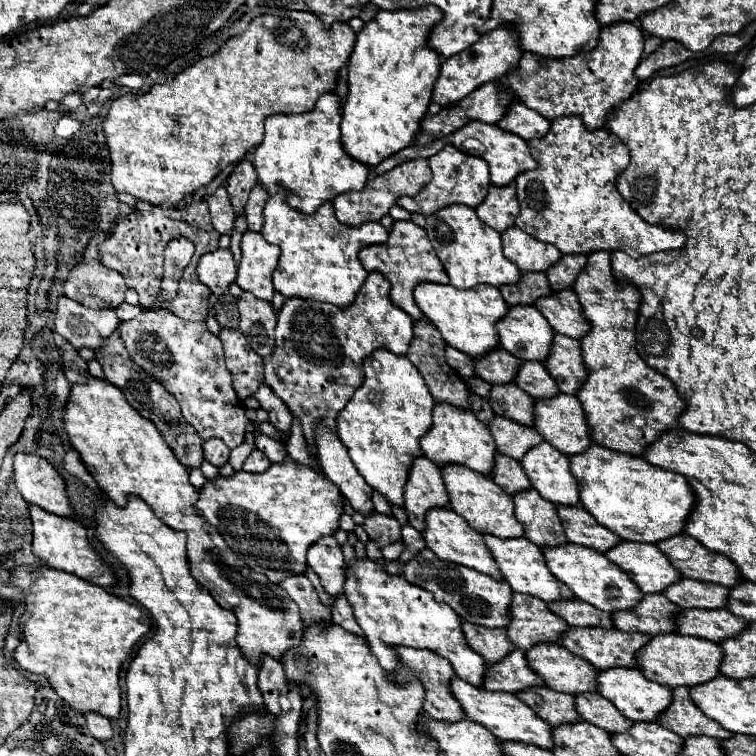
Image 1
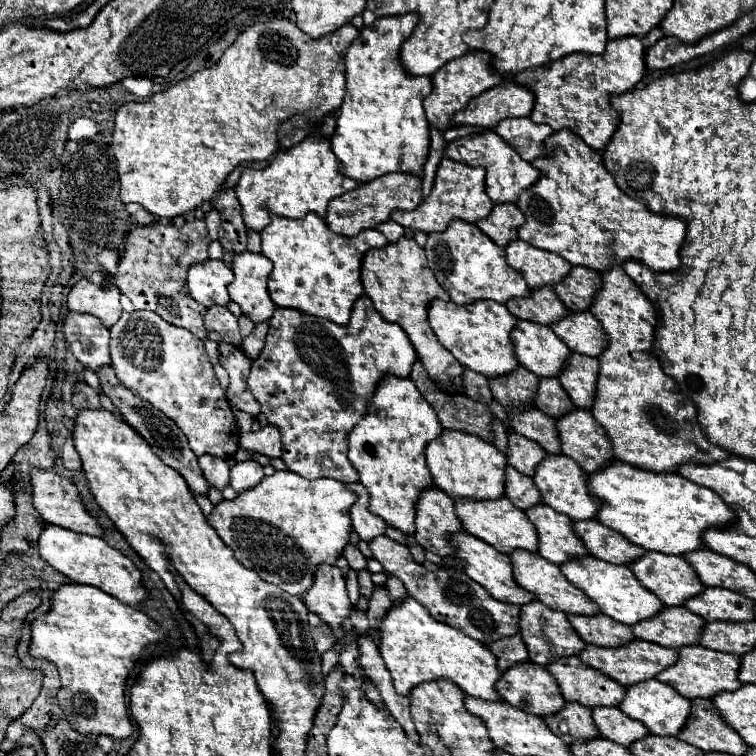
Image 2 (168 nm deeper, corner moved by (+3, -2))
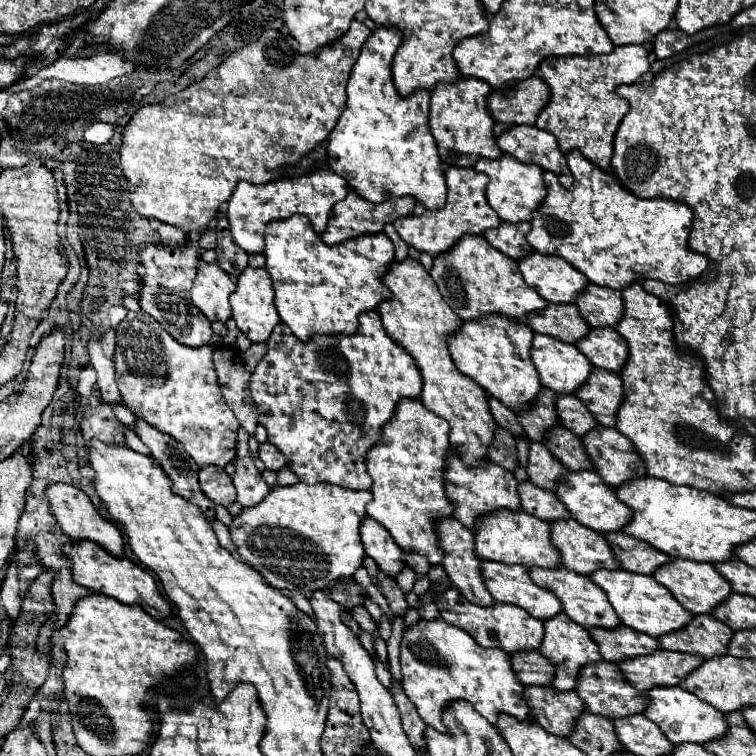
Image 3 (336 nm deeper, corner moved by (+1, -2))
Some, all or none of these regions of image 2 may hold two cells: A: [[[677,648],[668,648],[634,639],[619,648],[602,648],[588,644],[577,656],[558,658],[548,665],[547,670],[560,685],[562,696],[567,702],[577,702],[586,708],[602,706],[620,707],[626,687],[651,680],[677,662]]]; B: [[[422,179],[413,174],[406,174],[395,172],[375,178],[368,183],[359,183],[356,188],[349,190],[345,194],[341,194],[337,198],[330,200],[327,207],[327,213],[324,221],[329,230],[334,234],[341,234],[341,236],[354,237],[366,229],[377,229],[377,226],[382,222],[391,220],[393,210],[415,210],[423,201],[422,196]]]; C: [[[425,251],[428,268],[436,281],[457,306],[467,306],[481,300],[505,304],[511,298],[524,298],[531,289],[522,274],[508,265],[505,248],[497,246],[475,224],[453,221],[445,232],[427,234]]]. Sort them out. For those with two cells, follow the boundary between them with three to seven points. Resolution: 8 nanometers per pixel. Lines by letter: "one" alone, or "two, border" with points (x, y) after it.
A: two, border (577, 655), (586, 664), (599, 669), (625, 687)
B: one
C: one

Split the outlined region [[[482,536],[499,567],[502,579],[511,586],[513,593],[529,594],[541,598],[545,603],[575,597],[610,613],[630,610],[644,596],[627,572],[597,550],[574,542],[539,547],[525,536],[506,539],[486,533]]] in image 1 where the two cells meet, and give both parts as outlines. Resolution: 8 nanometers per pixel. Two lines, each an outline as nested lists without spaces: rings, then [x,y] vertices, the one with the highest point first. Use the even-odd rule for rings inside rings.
[[[483,534],[483,540],[493,559],[499,567],[503,580],[506,580],[513,593],[523,593],[541,598],[545,603],[560,601],[574,597],[573,592],[566,584],[557,580],[547,569],[543,557],[542,547],[533,544],[525,536],[520,538],[498,538],[492,534]]]
[[[565,542],[558,546],[542,547],[542,552],[545,565],[551,574],[566,584],[575,598],[592,604],[594,608],[610,613],[626,611],[636,606],[644,596],[627,572],[611,563],[597,550],[574,544],[574,542]]]

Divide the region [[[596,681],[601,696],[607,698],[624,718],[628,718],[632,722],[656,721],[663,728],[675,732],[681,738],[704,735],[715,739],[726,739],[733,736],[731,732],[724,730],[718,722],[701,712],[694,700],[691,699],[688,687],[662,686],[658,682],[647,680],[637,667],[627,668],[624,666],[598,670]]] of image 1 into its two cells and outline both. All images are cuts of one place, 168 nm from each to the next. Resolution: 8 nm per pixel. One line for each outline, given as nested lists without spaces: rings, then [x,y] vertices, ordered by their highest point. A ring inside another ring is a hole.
[[[615,666],[607,668],[607,670],[598,670],[596,681],[601,696],[607,698],[624,718],[628,718],[632,722],[655,722],[672,700],[670,687],[647,680],[637,667]]]
[[[670,687],[670,689],[672,700],[666,710],[656,718],[656,722],[663,728],[675,732],[681,738],[704,735],[715,739],[726,739],[733,736],[718,722],[701,712],[691,699],[688,687]]]

